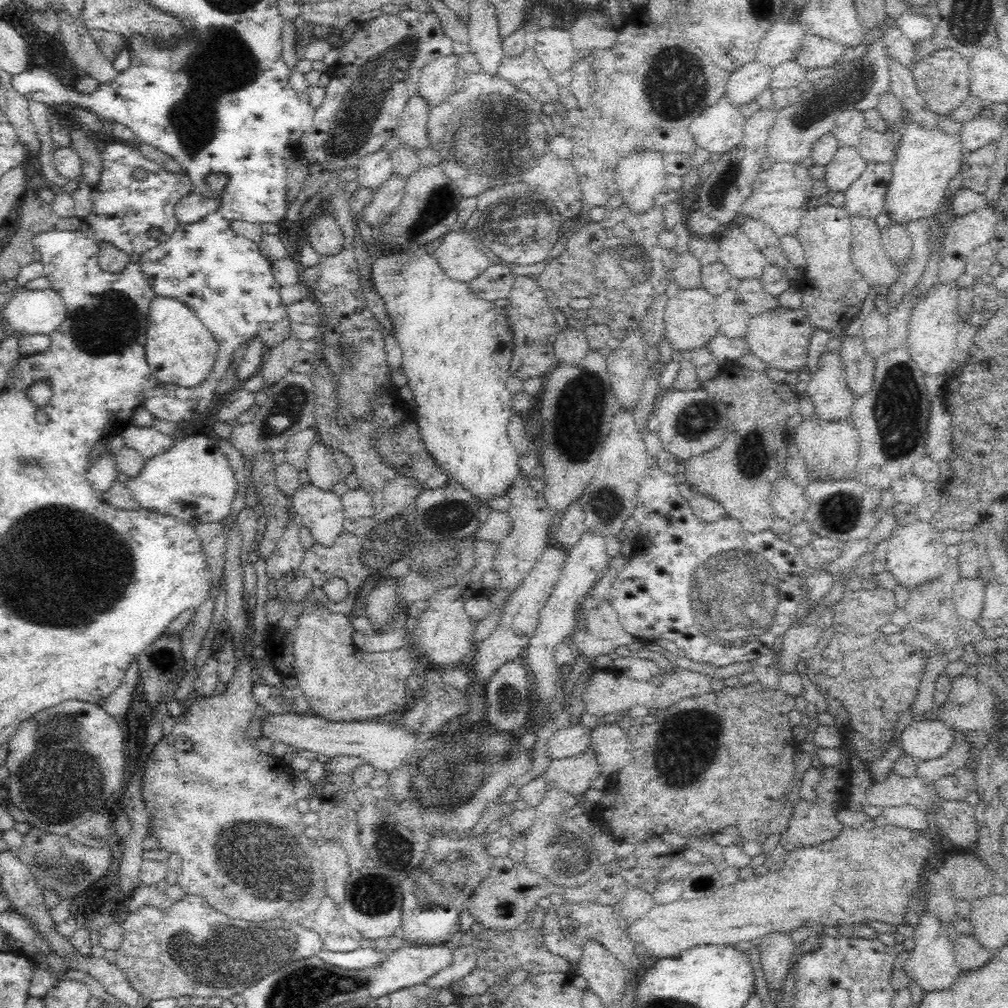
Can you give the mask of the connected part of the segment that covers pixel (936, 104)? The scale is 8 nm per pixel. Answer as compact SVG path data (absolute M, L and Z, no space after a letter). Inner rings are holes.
M940 48L912 65L919 93L929 101L928 108L936 113L949 114L958 108L970 95L970 67L967 60L951 48Z

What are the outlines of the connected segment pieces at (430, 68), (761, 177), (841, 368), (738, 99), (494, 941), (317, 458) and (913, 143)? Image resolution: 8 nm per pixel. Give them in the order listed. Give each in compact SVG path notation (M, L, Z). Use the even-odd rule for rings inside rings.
M452 52L448 56L438 57L421 68L418 92L432 106L438 106L454 92L460 68L457 65L459 55Z
M778 162L770 169L760 171L755 185L753 192L743 205L741 213L747 218L764 221L764 223L770 226L774 235L779 238L797 235L798 228L802 224L802 216L808 210L806 204L813 197L814 180L810 175L809 168L804 167L801 163Z
M825 349L807 386L815 414L824 420L844 420L851 416L856 397L848 388L845 366L838 349Z
M759 60L746 63L737 71L729 73L725 95L736 106L744 106L754 100L762 90L769 88L774 67Z
M532 908L527 914L528 919L512 930L492 930L484 927L483 930L474 934L473 947L477 952L476 968L484 969L484 974L478 976L466 976L452 982L451 987L454 995L466 994L467 996L481 995L494 984L504 978L508 968L515 971L517 968L526 970L531 975L554 971L563 967L562 960L552 954L545 945L542 934L543 908Z
M323 443L314 444L309 448L305 469L310 481L322 490L331 490L334 484L344 480L340 467L332 455L332 448Z
M911 121L902 133L900 148L895 152L893 162L894 176L886 192L884 212L890 215L894 223L906 225L912 220L930 219L938 205L944 202L948 184L964 166L962 158L967 153L962 147L961 136L944 132L942 128L922 128L917 122Z

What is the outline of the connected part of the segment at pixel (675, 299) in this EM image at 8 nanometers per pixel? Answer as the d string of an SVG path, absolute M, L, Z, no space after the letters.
M704 287L680 289L675 296L669 298L664 315L664 334L675 351L692 351L705 346L712 337L718 334L715 323L715 297Z

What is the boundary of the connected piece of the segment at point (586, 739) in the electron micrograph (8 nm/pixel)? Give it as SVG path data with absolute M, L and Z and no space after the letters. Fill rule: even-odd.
M570 724L553 732L547 743L547 754L552 759L580 754L591 744L591 729L581 724Z

